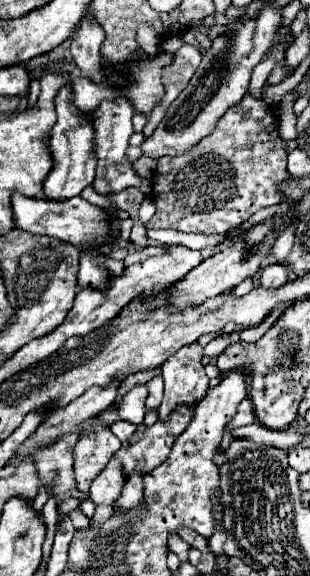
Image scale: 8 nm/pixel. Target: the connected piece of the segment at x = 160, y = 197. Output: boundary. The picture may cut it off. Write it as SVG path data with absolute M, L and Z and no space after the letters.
M245 94L237 106L229 108L223 114L213 134L203 138L197 146L181 156L163 156L157 160L157 170L153 176L153 198L157 212L147 222L147 228L223 234L245 222L259 208L279 204L283 200L283 194L279 194L279 186L291 180L291 174L287 170L287 152L283 150L283 146L285 142L279 136L279 120L277 116L273 116L273 110L263 100Z

